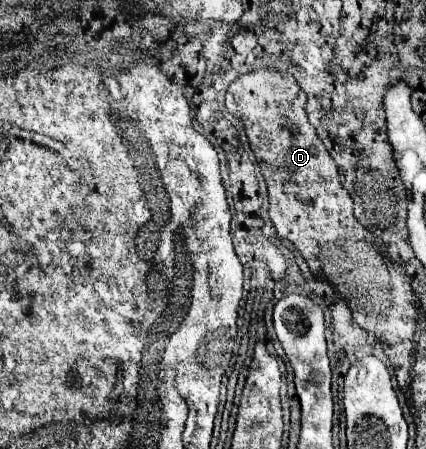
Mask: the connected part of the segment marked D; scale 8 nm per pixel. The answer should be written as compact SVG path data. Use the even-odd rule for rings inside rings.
M263 68L243 74L235 82L231 82L225 96L225 106L243 122L249 146L263 170L269 190L269 216L275 224L277 234L291 240L295 248L305 256L311 272L315 274L315 266L319 266L319 276L325 276L325 280L333 286L335 280L345 274L345 268L349 268L349 264L361 262L361 258L385 258L385 248L383 242L353 216L353 200L341 186L337 164L329 156L327 148L319 144L317 134L307 120L305 100L305 92L299 88L291 74L279 72L275 68Z

